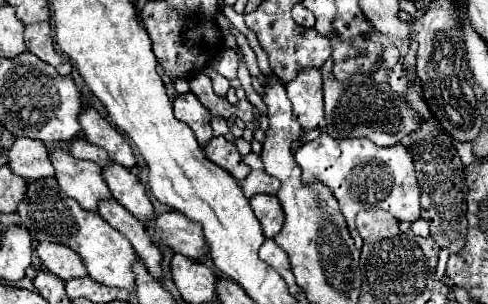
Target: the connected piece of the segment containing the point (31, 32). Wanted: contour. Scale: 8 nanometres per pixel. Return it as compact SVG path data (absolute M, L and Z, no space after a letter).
M33 23L25 27L25 45L27 49L37 55L39 59L43 59L45 63L53 65L61 75L69 75L71 73L71 63L69 59L61 57L55 49L53 49L53 37L51 37L51 25L45 23Z

